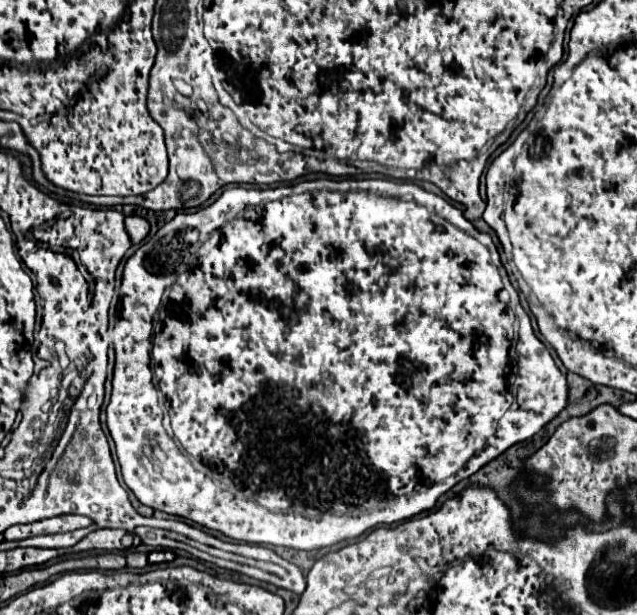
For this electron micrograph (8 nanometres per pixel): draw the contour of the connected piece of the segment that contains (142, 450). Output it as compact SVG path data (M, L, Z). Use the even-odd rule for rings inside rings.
M316 179L276 188L232 186L212 205L196 213L176 215L158 229L152 239L142 243L142 247L126 261L120 287L122 309L112 333L116 365L112 397L106 407L106 425L116 445L122 479L142 505L190 519L234 539L234 543L220 541L218 537L176 519L148 519L148 525L162 527L162 537L194 547L216 559L256 567L280 579L292 579L292 583L302 585L303 593L306 575L300 567L292 565L292 551L310 551L318 560L326 552L317 551L320 547L360 537L376 525L400 523L432 509L436 499L448 489L474 475L482 465L502 455L508 447L530 439L546 423L558 417L568 405L566 375L556 367L546 345L532 333L530 317L520 307L518 292L509 280L493 241L486 246L478 240L479 234L461 210L448 200L424 191L416 183L396 183L388 179L346 179L336 183ZM292 309L300 309L296 319L290 313ZM211 471L218 471L222 477L212 481L206 477Z

